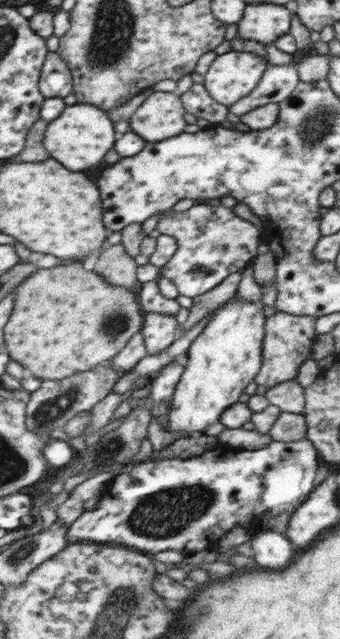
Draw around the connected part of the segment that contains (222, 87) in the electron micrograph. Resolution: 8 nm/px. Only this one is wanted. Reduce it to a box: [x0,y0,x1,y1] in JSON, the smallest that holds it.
[202,49,265,108]

